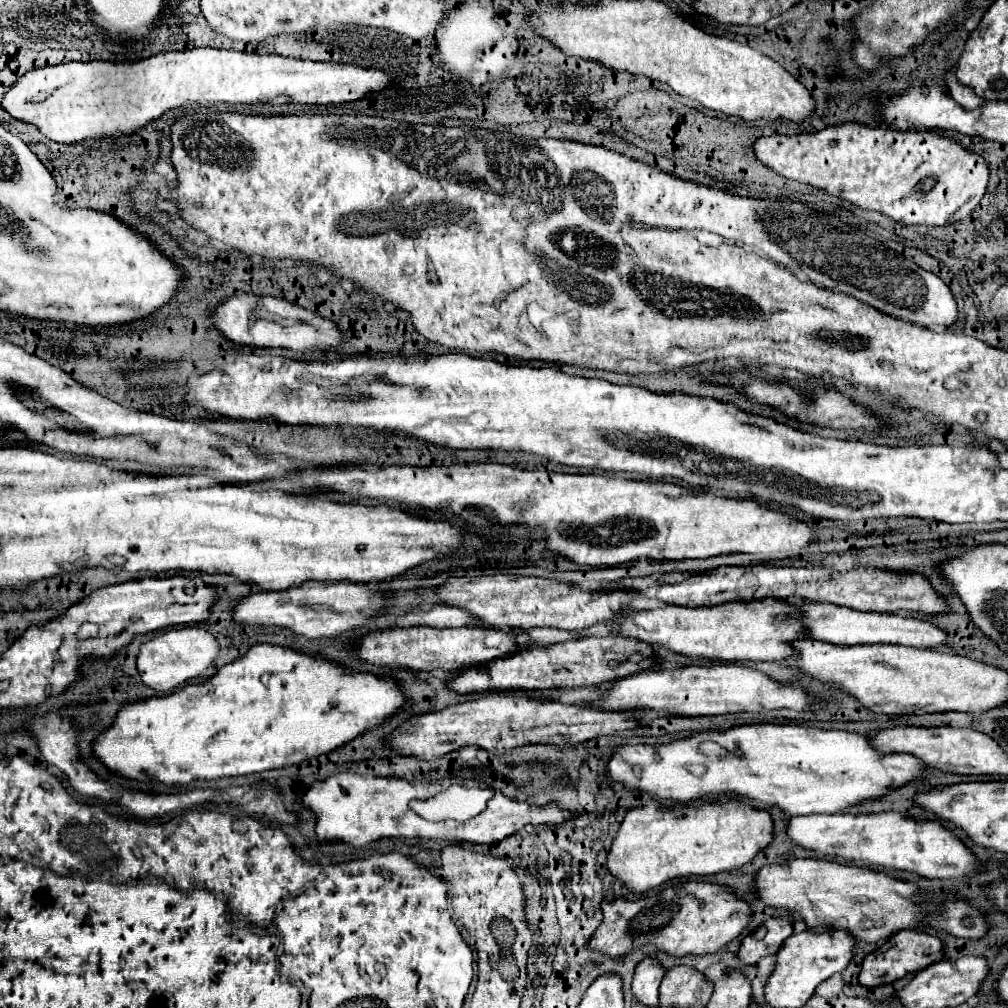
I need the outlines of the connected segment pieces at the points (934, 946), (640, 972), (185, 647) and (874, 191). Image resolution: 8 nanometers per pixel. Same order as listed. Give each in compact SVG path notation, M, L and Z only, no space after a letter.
M904 930L896 936L892 936L882 948L878 948L876 952L872 952L864 958L862 972L860 972L858 980L862 986L868 986L868 988L890 984L910 972L920 972L926 966L930 966L932 962L938 962L942 958L944 958L944 944L940 938L920 932L920 930Z
M644 958L634 972L632 994L638 1002L646 1002L646 1006L658 1006L658 986L664 978L664 968L654 958Z
M172 628L152 640L144 642L138 652L138 672L146 686L158 692L170 692L192 678L198 678L206 668L212 666L220 648L216 638L204 628Z
M844 122L820 132L762 136L754 144L754 152L762 164L784 178L818 186L832 196L886 214L906 226L958 222L978 206L988 186L984 158L934 132L890 132L860 122Z

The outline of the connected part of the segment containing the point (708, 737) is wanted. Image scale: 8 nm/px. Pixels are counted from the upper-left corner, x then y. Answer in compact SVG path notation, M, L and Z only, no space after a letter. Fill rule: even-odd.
M756 724L730 728L726 732L702 732L694 734L690 740L676 740L662 746L622 746L614 752L608 762L608 778L620 782L628 788L650 792L654 798L674 798L678 802L702 798L708 794L736 794L746 796L756 802L774 804L790 816L826 812L834 814L846 810L862 800L882 798L892 790L908 786L916 780L926 778L926 766L920 758L906 752L880 752L872 746L866 734L852 734L842 730L822 730L798 724ZM710 742L720 750L704 752L702 746Z

